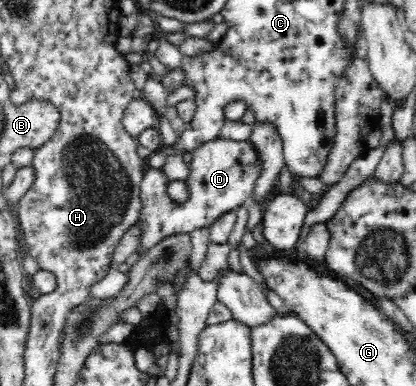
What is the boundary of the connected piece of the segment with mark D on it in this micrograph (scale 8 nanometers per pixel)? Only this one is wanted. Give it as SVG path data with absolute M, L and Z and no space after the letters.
M215 139L199 146L192 152L192 161L188 164L191 176L187 178L189 200L179 204L167 196L167 185L170 180L162 169L146 167L140 183L140 197L142 209L142 233L138 252L145 252L147 248L155 246L171 236L183 232L193 232L195 228L207 227L213 224L222 214L237 210L248 205L257 180L261 176L262 160L257 149L250 140Z

